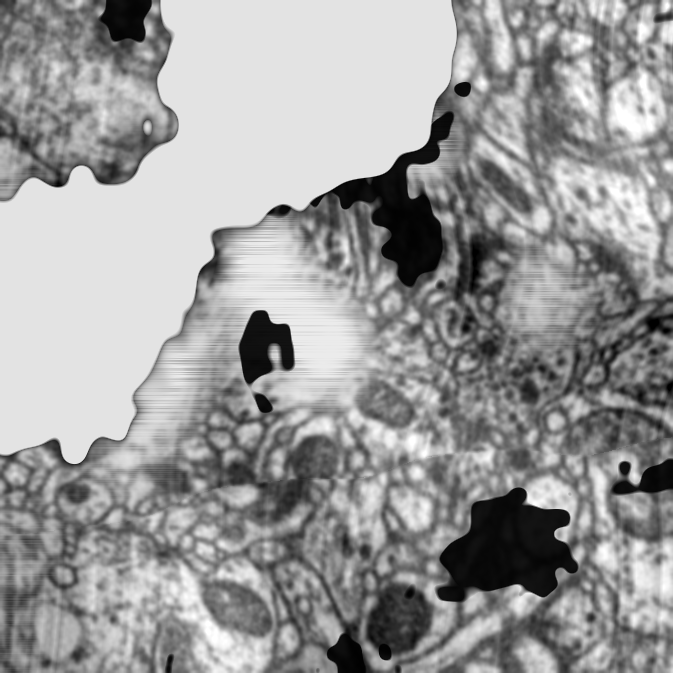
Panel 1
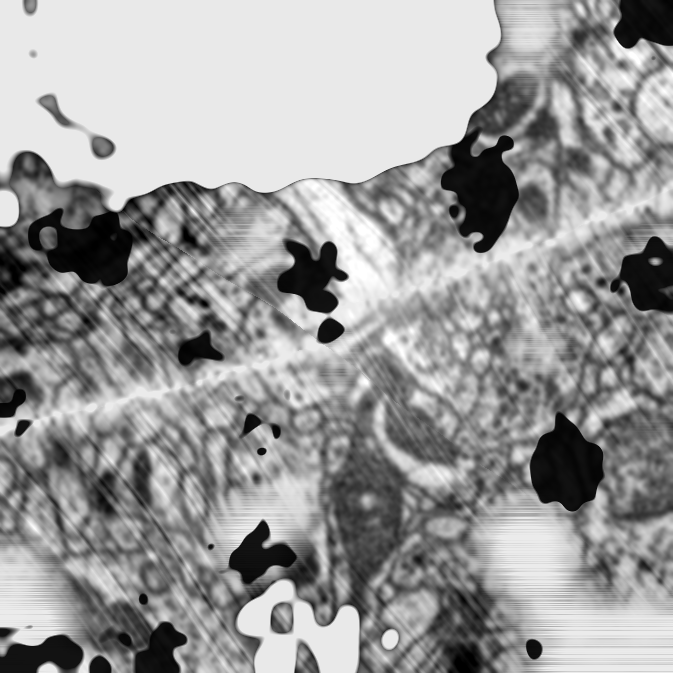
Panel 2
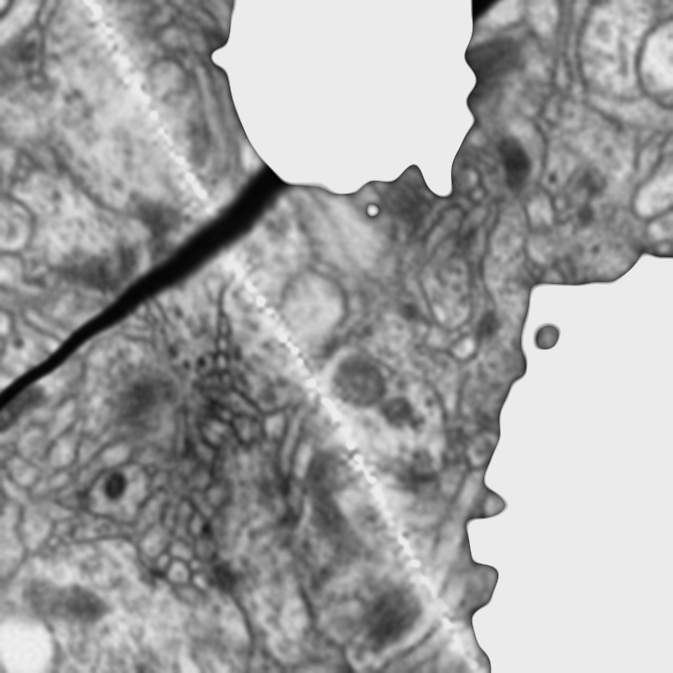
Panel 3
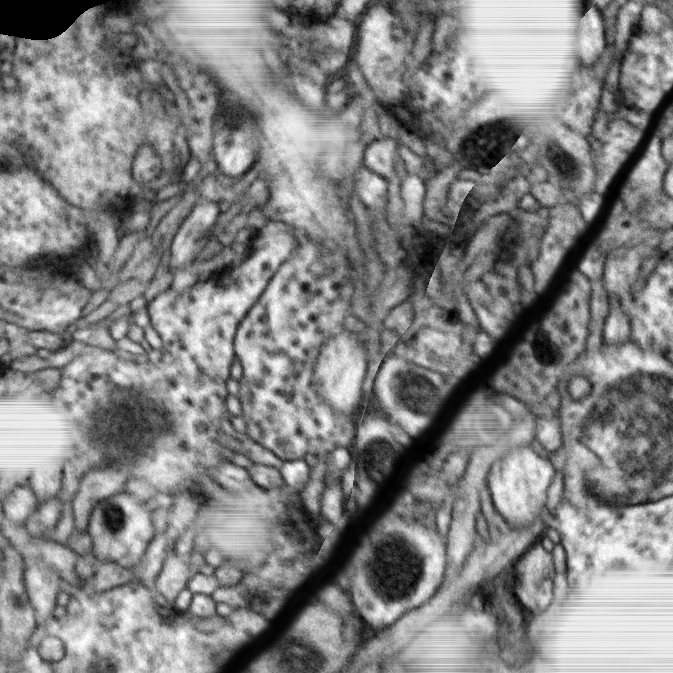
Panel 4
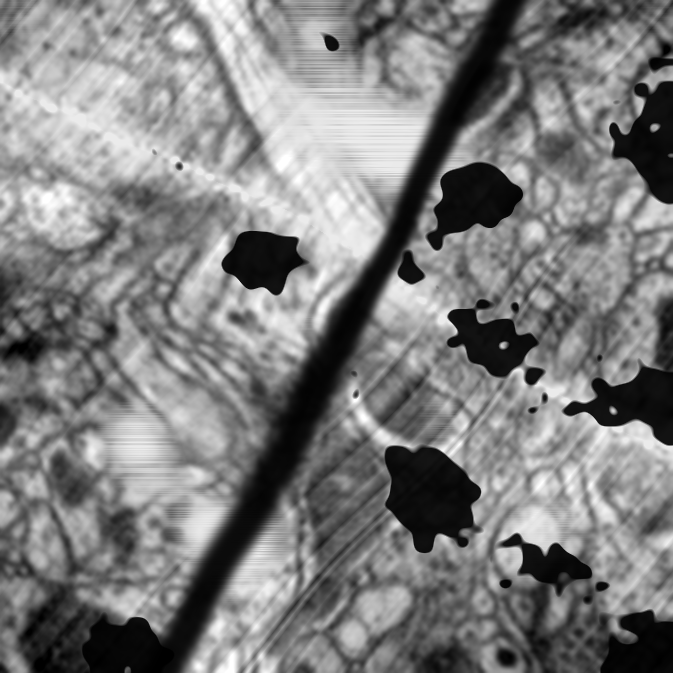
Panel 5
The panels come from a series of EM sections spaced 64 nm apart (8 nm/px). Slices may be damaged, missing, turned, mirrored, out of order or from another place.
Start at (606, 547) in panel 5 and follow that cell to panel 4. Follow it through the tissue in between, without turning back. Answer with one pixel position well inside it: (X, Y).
(615, 548)

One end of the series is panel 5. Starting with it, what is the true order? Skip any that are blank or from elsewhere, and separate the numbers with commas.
5, 2, 3, 4, 1

